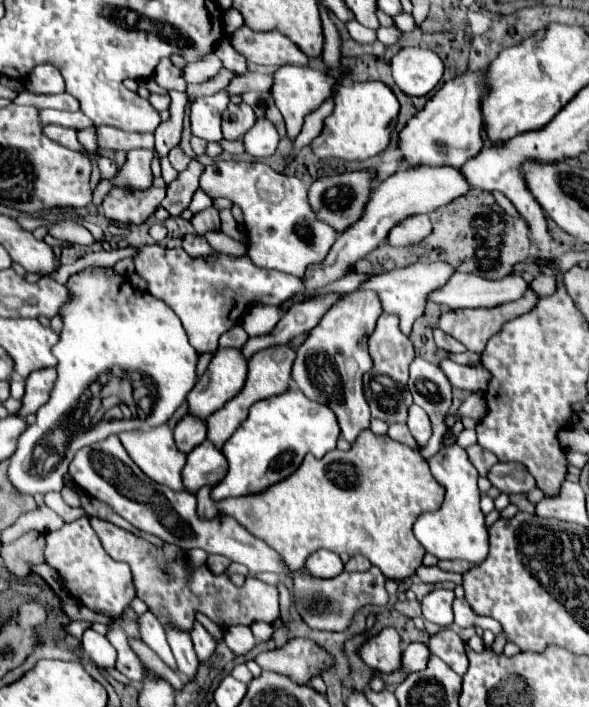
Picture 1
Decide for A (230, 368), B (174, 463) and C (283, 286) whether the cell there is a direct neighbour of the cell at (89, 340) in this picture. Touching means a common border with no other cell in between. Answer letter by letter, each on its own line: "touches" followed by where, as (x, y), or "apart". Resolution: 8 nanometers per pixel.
A: touches (191, 389)
B: touches (142, 429)
C: touches (177, 318)

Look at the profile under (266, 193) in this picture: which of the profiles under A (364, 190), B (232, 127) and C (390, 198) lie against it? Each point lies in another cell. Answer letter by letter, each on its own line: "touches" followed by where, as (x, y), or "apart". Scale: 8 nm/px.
A: touches (316, 212)
B: apart
C: touches (323, 259)

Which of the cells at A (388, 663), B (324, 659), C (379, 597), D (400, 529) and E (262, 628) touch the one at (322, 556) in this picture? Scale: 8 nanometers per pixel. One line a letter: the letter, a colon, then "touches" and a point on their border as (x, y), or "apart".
A: apart
B: apart
C: touches (321, 577)
D: touches (318, 550)
E: apart

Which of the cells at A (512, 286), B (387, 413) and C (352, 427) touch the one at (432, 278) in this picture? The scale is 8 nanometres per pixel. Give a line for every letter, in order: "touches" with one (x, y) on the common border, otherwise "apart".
A: touches (441, 287)
B: touches (398, 321)
C: touches (376, 293)

